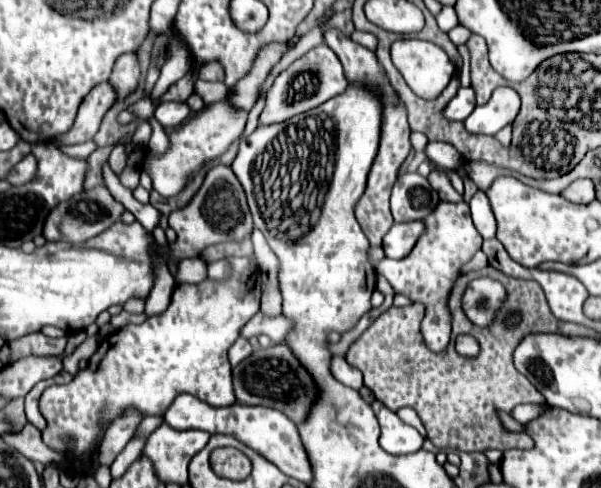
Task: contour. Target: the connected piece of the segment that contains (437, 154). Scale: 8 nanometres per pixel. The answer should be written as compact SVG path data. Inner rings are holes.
M429 143L425 155L445 169L457 169L463 165L463 157L459 157L459 151L449 143Z

